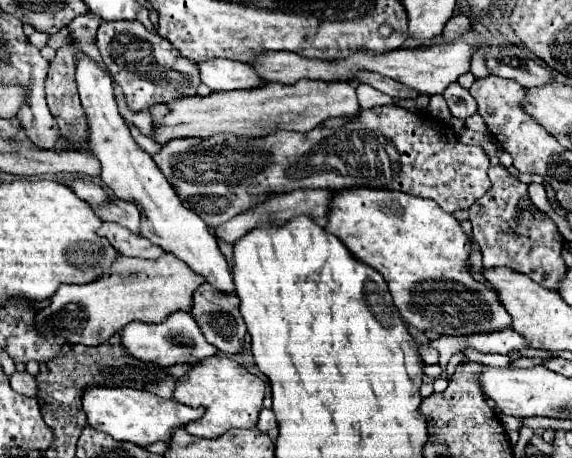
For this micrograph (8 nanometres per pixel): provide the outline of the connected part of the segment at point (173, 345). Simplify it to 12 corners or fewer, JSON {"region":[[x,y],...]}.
{"region":[[190,313],[134,321],[122,345],[140,361],[204,361],[218,349]]}

